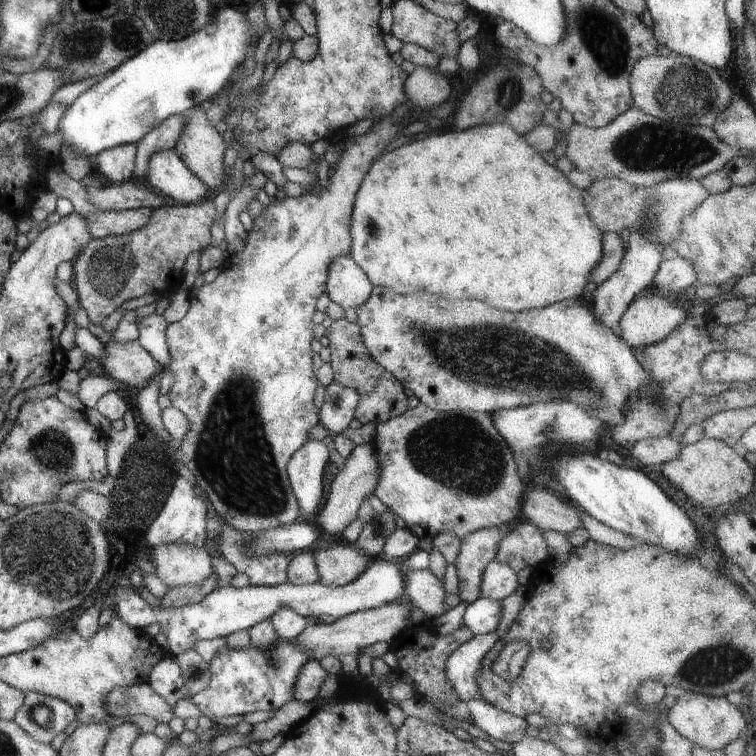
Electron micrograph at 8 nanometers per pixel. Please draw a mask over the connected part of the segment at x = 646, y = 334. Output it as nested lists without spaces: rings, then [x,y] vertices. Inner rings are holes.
[[[648,291],[635,297],[623,312],[619,320],[618,336],[632,348],[655,344],[661,342],[675,326],[683,322],[686,315],[679,306],[672,304],[668,295]]]

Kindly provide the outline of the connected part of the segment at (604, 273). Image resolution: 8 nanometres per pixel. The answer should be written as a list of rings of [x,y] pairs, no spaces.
[[[615,232],[602,233],[603,250],[601,250],[601,260],[595,264],[595,268],[589,274],[589,282],[599,284],[607,280],[619,268],[622,256],[626,251],[623,240]]]

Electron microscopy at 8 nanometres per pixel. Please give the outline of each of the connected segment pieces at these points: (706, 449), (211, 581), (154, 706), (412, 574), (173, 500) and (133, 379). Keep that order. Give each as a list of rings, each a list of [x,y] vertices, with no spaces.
[[[707,437],[682,445],[677,458],[660,464],[659,470],[669,483],[675,484],[695,504],[717,512],[731,503],[742,502],[747,494],[753,492],[755,484],[754,468],[743,457],[739,457],[723,440]]]
[[[211,573],[199,584],[183,584],[167,589],[160,598],[160,607],[167,610],[167,608],[183,608],[197,604],[203,600],[203,596],[207,596],[215,588],[217,588],[217,576]]]
[[[145,682],[111,688],[103,704],[112,717],[147,716],[157,723],[168,724],[175,716],[172,707]]]
[[[428,569],[405,570],[404,595],[429,619],[439,617],[447,610],[443,604],[443,583]]]
[[[178,477],[171,488],[167,500],[161,508],[158,515],[151,522],[151,526],[147,528],[145,540],[151,548],[159,546],[159,544],[175,544],[175,542],[183,542],[196,547],[203,547],[205,538],[207,538],[207,502],[201,494],[195,492],[195,486]]]
[[[109,340],[103,348],[103,356],[98,358],[105,374],[129,388],[139,391],[149,378],[159,374],[157,363],[135,340],[112,342]]]

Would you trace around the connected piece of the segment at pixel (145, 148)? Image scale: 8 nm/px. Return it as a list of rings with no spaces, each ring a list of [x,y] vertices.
[[[184,113],[179,115],[169,115],[161,124],[155,126],[136,140],[137,148],[134,158],[133,176],[145,177],[145,170],[147,170],[147,160],[151,158],[151,152],[157,150],[169,150],[174,148],[181,128],[183,128]]]

